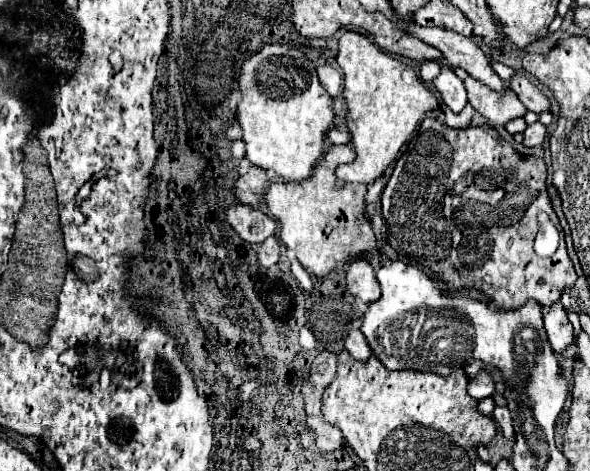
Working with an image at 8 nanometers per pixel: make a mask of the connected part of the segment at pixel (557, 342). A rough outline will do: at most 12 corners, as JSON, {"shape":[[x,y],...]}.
{"shape":[[565,308],[545,310],[545,330],[555,352],[573,342]]}

